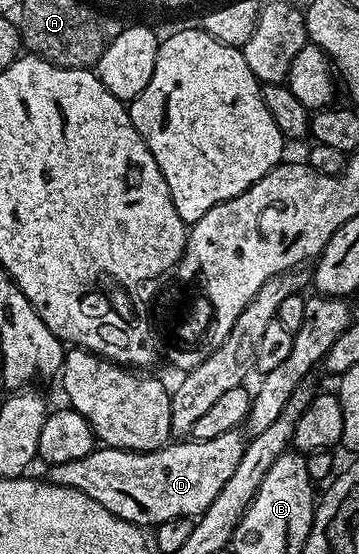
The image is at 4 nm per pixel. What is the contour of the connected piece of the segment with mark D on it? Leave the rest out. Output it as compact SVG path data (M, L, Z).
M234 430L227 434L219 434L219 438L207 438L195 440L192 438L182 439L180 442L170 442L164 448L151 450L150 452L128 452L122 448L94 447L83 458L75 458L75 462L59 462L48 465L48 483L67 486L71 490L79 490L87 494L99 506L111 510L115 518L123 518L127 522L138 526L156 526L163 522L171 522L175 518L200 517L202 512L215 502L215 494L227 486L227 478L239 466L239 462L245 453L247 436L244 431Z

